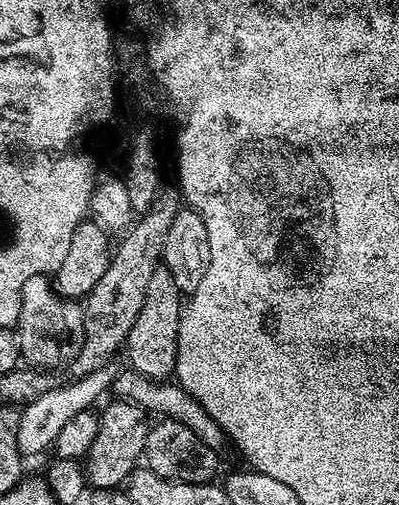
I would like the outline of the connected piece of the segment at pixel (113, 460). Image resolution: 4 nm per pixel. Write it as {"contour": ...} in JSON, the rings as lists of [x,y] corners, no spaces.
{"contour":[[[112,401],[100,412],[99,433],[95,433],[95,445],[91,445],[84,464],[88,482],[97,489],[117,489],[137,470],[145,453],[145,442],[151,426],[147,412],[138,403]]]}

